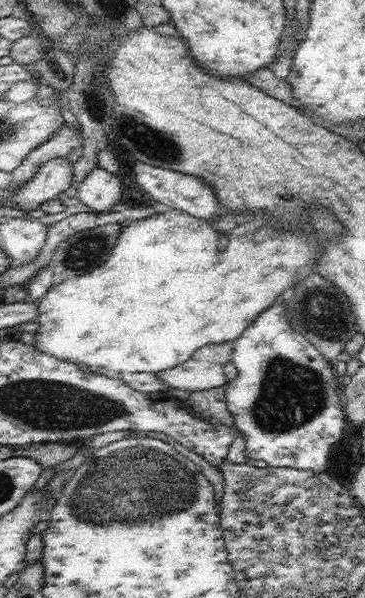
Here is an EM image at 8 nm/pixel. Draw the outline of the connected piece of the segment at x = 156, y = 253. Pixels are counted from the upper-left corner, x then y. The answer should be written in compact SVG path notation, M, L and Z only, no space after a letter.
M171 209L169 213L159 213L159 215L155 215L155 217L149 217L144 218L143 220L133 220L131 221L129 226L126 226L122 229L121 236L119 236L119 240L115 243L115 248L113 248L113 252L111 252L111 255L108 255L107 262L103 264L102 267L99 267L97 269L91 270L87 274L81 275L81 276L73 276L72 278L65 279L62 283L59 284L53 284L50 287L49 293L41 299L41 303L38 303L39 307L39 315L37 315L37 318L34 319L35 322L39 323L39 329L36 330L34 333L34 346L38 351L42 351L42 353L48 353L49 355L52 355L53 357L56 357L57 359L60 359L61 361L68 361L69 363L77 363L82 368L88 369L89 372L95 372L95 373L103 373L103 374L109 374L113 376L119 376L123 374L123 372L127 373L153 373L153 374L159 374L160 372L172 369L173 367L184 363L185 361L188 361L190 357L199 349L203 348L205 346L209 346L211 344L220 344L223 342L233 342L234 339L237 339L243 331L246 330L246 327L251 325L255 319L259 317L285 291L285 289L289 289L291 285L293 285L293 281L299 277L299 271L303 269L303 267L311 267L313 263L315 263L315 259L317 259L317 247L315 245L319 245L319 243L323 243L323 239L325 237L337 237L339 233L343 233L345 231L344 225L336 218L336 215L333 215L332 213L327 213L327 211L321 211L321 209L313 209L313 233L299 233L299 235L295 235L295 233L283 233L283 237L279 235L279 233L271 233L273 231L273 227L275 227L275 221L271 221L271 223L265 223L265 215L261 213L261 211L257 211L257 217L253 215L255 211L251 212L251 215L231 215L231 212L225 212L229 213L229 215L223 215L223 217L217 217L217 219L213 219L213 221L209 221L209 223L205 223L203 219L197 219L197 217L193 217L192 215L189 215L188 213L185 213L185 211L181 211L179 209Z

